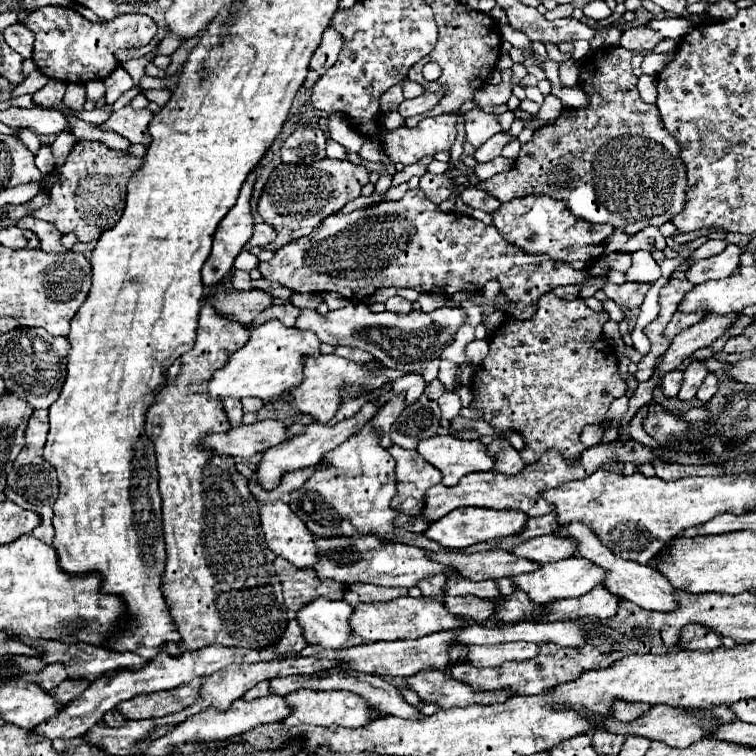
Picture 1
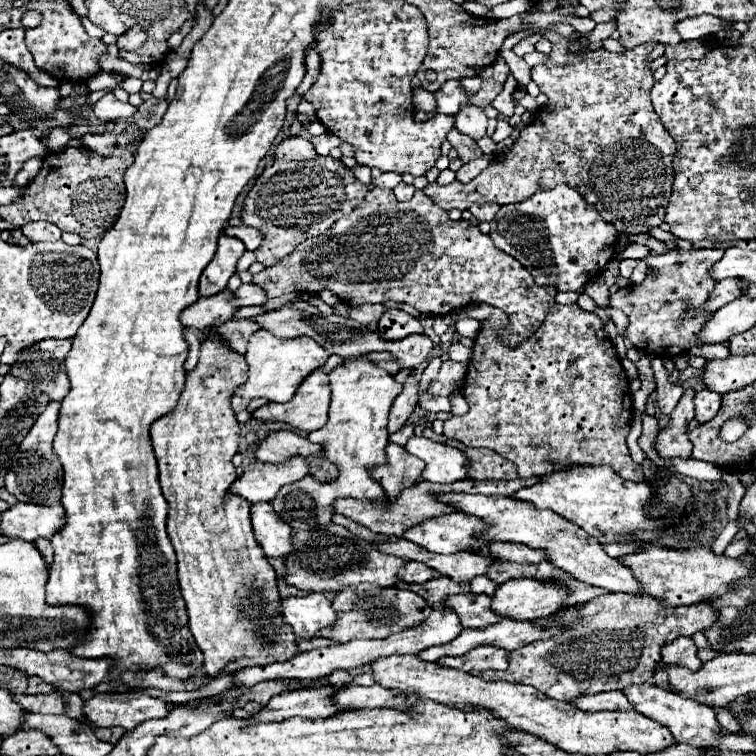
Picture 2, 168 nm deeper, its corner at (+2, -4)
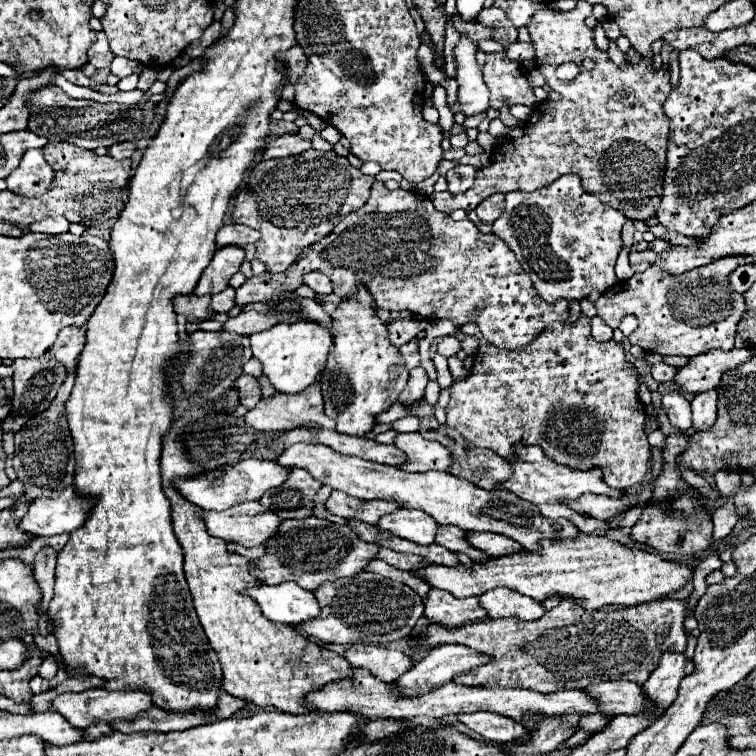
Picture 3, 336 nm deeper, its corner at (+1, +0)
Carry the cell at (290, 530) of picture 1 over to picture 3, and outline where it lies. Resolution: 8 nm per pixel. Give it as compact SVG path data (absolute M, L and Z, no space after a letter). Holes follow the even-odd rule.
M258 501L240 503L228 511L204 511L202 521L212 537L240 543L244 547L262 545L270 535L278 531L280 519L276 513L260 507Z

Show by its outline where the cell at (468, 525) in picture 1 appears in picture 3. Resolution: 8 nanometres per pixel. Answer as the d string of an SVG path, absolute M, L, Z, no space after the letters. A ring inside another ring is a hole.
M400 509L390 515L384 515L384 519L380 519L376 527L396 537L402 537L402 539L408 539L420 545L430 545L436 537L438 523L424 511Z

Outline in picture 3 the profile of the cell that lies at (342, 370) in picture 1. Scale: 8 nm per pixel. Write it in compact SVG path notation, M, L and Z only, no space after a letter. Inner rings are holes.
M314 383L312 387L306 387L302 393L296 395L280 395L276 393L270 399L260 399L258 405L254 409L250 409L246 415L246 425L250 425L256 431L290 431L294 427L302 427L302 425L320 425L324 429L336 429L336 423L326 417L324 413L324 401L322 401L322 393L320 393L320 385ZM322 413L322 417L314 417Z

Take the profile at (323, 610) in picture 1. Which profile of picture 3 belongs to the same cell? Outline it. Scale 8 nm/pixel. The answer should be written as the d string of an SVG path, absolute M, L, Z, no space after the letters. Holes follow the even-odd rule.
M282 583L282 585L256 585L256 587L248 587L242 591L244 595L252 597L260 609L262 609L262 615L274 623L286 623L286 625L300 625L316 615L320 615L320 607L318 607L318 601L314 597L312 591L304 591L302 587L296 587L296 583Z

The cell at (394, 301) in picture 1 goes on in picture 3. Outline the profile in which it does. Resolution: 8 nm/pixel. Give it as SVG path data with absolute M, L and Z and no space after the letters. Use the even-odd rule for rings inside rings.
M408 317L408 319L398 319L394 323L388 323L392 345L402 347L404 343L412 341L418 333L426 329L426 323L428 323L426 319L418 319L418 317Z

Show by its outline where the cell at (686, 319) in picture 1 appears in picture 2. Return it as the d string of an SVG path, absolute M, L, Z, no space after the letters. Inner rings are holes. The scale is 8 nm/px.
M723 279L723 281L719 281L719 283L715 285L715 289L711 291L709 299L705 301L703 311L709 313L709 315L713 315L719 307L727 305L729 301L737 299L739 295L741 295L741 281L739 281L739 279Z

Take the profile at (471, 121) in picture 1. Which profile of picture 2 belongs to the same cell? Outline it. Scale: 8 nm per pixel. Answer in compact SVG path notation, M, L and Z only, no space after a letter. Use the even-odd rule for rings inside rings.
M465 105L457 113L455 127L457 127L457 131L461 131L461 133L465 133L477 141L477 139L485 137L485 133L487 133L487 117L485 117L481 107Z

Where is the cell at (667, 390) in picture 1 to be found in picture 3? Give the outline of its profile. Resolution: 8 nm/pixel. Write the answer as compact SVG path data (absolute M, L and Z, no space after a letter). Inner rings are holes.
M664 393L662 395L662 407L670 419L670 423L678 431L688 431L692 427L690 419L690 403L684 395L680 393Z

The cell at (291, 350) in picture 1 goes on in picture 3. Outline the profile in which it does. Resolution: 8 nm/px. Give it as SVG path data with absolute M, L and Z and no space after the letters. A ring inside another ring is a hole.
M312 321L278 323L262 333L250 335L250 343L254 357L262 361L264 375L280 393L300 393L312 385L316 375L326 367L326 357L334 345L330 331L324 325Z

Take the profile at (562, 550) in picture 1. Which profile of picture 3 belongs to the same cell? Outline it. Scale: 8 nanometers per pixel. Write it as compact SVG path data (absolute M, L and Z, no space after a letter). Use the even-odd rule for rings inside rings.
M470 531L470 533L466 533L466 541L472 545L472 547L476 547L476 549L480 549L480 551L484 551L486 555L494 555L494 557L502 557L502 555L512 555L512 553L520 553L522 551L522 547L516 543L516 541L512 541L510 537L504 537L504 535L498 535L498 533L486 533L486 531L482 531L482 533L478 533L478 531Z

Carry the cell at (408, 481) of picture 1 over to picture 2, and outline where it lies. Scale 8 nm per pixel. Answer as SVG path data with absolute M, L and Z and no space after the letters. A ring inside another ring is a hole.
M389 443L387 445L387 463L371 469L371 477L381 483L389 499L397 499L399 491L423 481L425 463L419 457L413 457L405 447Z

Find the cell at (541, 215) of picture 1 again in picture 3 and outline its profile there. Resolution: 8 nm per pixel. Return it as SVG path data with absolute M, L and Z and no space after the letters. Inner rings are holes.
M564 175L534 193L508 193L506 209L492 227L494 235L516 253L536 293L546 303L558 299L572 303L582 301L592 291L604 293L618 283L614 265L622 249L620 229L624 221L620 211L604 205L598 195L586 193L578 175Z

